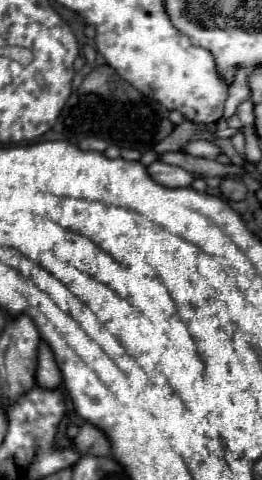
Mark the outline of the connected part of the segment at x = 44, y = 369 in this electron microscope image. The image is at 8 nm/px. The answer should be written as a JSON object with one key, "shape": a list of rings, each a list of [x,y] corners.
{"shape":[[[40,343],[40,355],[38,355],[38,373],[36,373],[36,383],[40,389],[58,389],[62,385],[60,371],[54,363],[52,351]]]}

